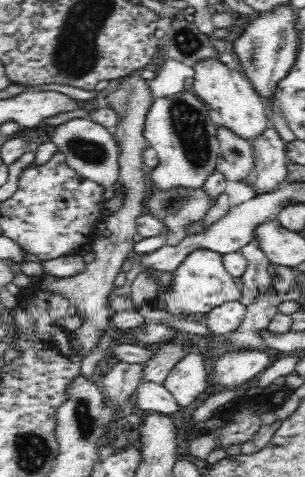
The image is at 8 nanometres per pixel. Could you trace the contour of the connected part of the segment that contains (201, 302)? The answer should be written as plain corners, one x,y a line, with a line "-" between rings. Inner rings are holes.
200,247
191,250
187,257
171,272
171,283
149,300
156,310
161,310
180,321
203,323
207,314
226,302
238,302
242,291
234,277
226,270
219,252

